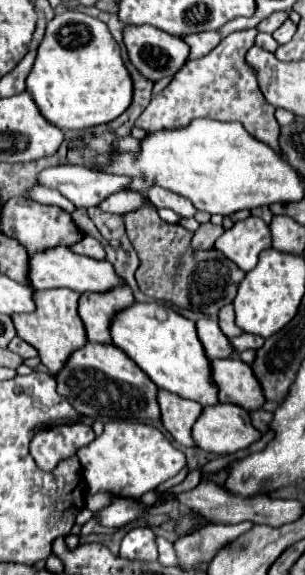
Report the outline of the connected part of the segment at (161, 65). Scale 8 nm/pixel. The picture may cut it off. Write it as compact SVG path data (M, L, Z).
M127 26L123 36L131 64L151 82L175 76L189 58L189 46L181 38L155 26Z

